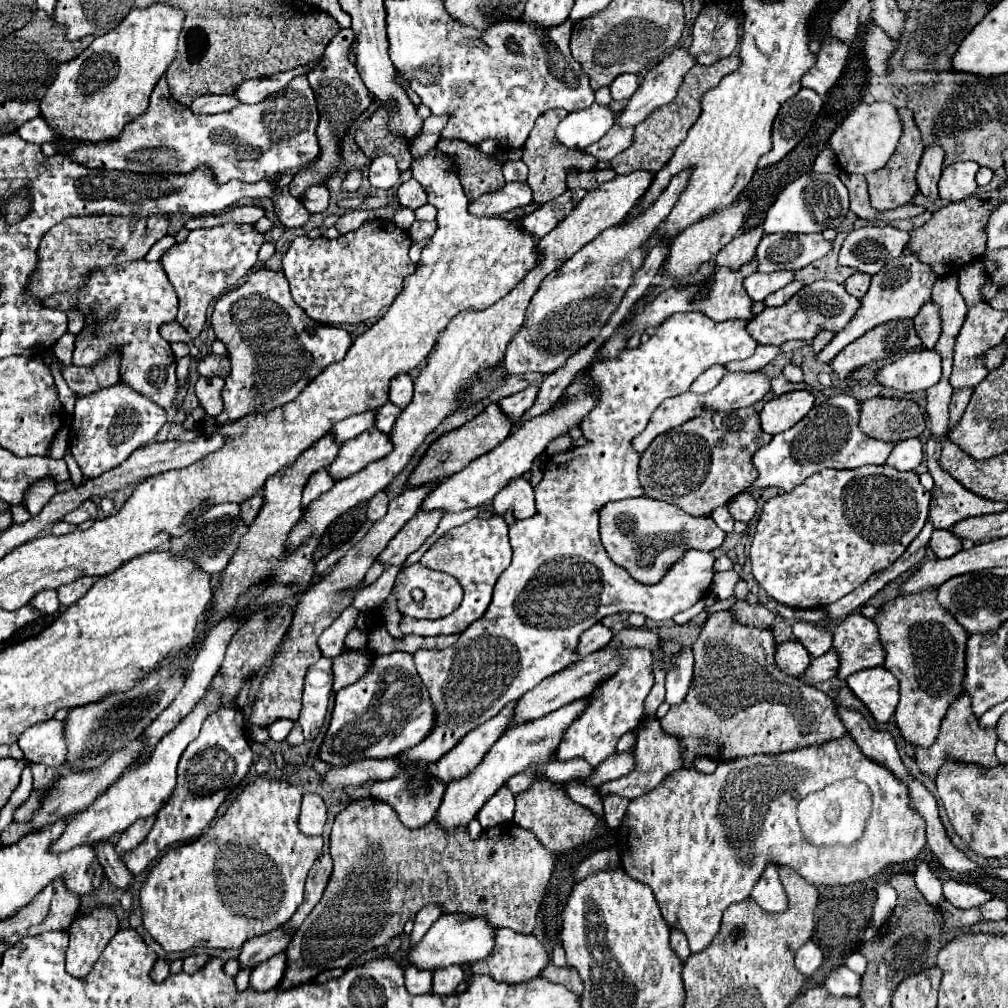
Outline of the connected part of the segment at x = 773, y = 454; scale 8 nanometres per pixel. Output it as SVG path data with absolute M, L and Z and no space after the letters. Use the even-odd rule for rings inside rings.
M837 394L819 406L815 406L801 422L793 428L773 436L773 440L759 448L755 454L755 466L759 478L747 492L755 492L757 488L777 486L785 492L791 492L799 484L803 484L809 476L817 474L823 468L859 468L865 464L885 464L893 450L893 442L875 440L861 432L859 428L861 402L851 394Z

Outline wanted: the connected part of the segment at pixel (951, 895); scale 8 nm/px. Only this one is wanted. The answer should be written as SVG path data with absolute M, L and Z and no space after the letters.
M949 878L943 882L943 896L947 902L951 902L957 908L981 906L983 902L991 898L991 894L985 892L983 888L969 884L969 882L959 882L955 878Z

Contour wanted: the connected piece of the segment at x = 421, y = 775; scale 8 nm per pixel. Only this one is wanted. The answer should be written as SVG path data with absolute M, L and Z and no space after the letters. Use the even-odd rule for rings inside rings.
M411 768L405 774L399 774L393 780L387 782L375 782L371 786L371 796L377 800L383 800L387 804L391 804L395 808L395 812L399 814L401 822L407 828L421 828L423 824L427 824L429 820L435 818L441 802L443 802L443 792L445 792L445 784L441 784L439 780L435 780L433 776L429 776L423 768Z

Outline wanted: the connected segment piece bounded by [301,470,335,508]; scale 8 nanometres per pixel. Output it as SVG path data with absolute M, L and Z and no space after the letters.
M317 470L317 472L309 478L309 482L307 482L305 490L303 490L301 506L307 508L307 504L311 504L313 500L317 500L317 496L321 496L321 494L327 492L329 488L333 488L333 484L335 484L335 482L333 482L333 478L329 476L327 470Z

